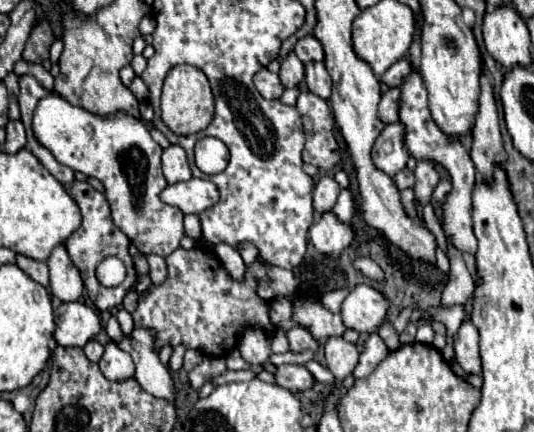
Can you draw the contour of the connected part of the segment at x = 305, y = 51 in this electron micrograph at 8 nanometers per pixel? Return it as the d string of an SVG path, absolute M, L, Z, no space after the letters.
M306 36L306 38L298 40L294 52L296 52L296 56L300 58L302 64L322 62L324 60L324 48L322 48L322 44L314 36Z

